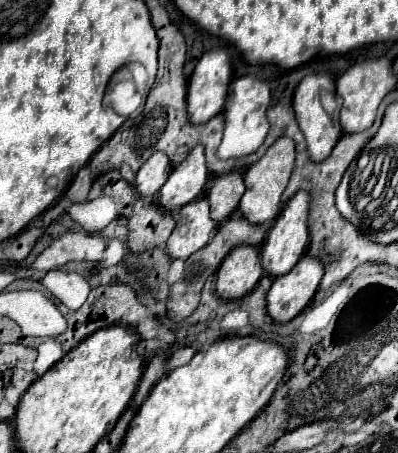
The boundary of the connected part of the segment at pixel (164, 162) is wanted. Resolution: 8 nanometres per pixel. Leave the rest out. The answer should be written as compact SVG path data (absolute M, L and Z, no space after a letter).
M153 153L137 171L135 177L135 187L139 191L139 195L143 197L153 197L161 185L165 183L165 179L171 173L171 161L165 157L165 153Z

